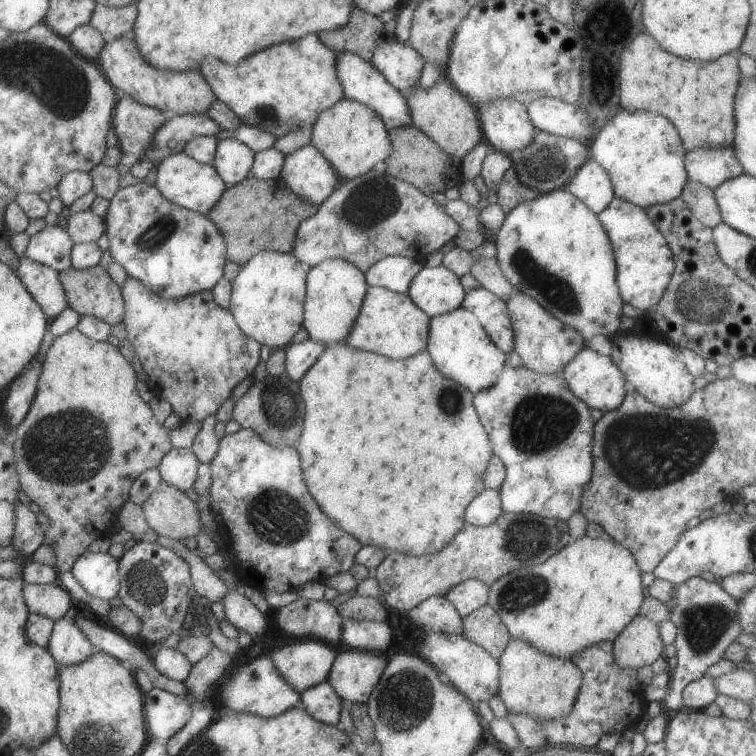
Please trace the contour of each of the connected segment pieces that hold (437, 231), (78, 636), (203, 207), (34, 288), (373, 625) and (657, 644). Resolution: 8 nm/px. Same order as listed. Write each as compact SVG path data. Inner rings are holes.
M372 169L359 177L348 179L319 206L316 214L300 223L291 254L310 268L324 259L344 259L366 272L390 255L408 257L424 264L428 254L438 252L447 242L454 240L460 231L460 225L446 212L446 207L437 203L432 196L424 194L412 183ZM349 237L352 242L346 242Z
M65 615L53 624L47 648L60 666L80 664L97 650L91 640L76 626L72 616Z
M184 151L162 159L157 167L156 188L170 202L182 208L206 215L207 212L220 200L227 185L214 168L214 165L200 164L195 158L188 156Z
M24 256L20 258L17 270L20 280L28 292L42 307L51 322L69 306L65 288L59 279L59 272Z
M343 618L342 646L350 649L390 653L394 630L388 621L353 621Z
M640 614L613 640L616 664L623 669L637 670L642 666L650 666L663 655L664 647L659 626Z

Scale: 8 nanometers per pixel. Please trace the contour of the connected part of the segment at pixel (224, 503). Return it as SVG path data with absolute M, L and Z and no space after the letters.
M241 428L236 433L225 435L221 439L218 452L212 459L210 466L212 481L208 491L212 497L212 501L209 508L215 516L220 534L226 540L227 548L235 564L236 576L244 586L252 586L259 590L274 590L277 593L288 592L292 589L299 590L304 584L308 584L308 582L326 584L326 579L339 572L350 570L354 566L356 553L363 547L363 544L351 534L344 532L339 526L336 526L336 523L327 514L324 514L324 511L320 510L319 506L316 506L314 498L310 496L310 492L306 488L307 484L302 476L302 468L300 468L300 456L298 456L296 450L273 447L264 442L260 438L260 435L256 434L252 429Z

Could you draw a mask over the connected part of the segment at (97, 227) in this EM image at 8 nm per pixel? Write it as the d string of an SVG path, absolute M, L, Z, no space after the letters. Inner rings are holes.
M91 209L71 215L67 223L67 232L74 243L96 242L107 230L105 219L95 215Z

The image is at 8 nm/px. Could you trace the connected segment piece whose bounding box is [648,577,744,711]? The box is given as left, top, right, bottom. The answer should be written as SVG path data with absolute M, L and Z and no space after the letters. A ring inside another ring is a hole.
M690 577L680 584L664 579L654 579L648 592L662 604L667 604L670 620L676 625L675 640L678 664L672 669L668 693L663 701L673 710L683 706L683 690L696 679L706 675L706 670L725 656L725 650L736 643L744 632L738 618L739 602L728 594L718 582L709 582L701 577Z

